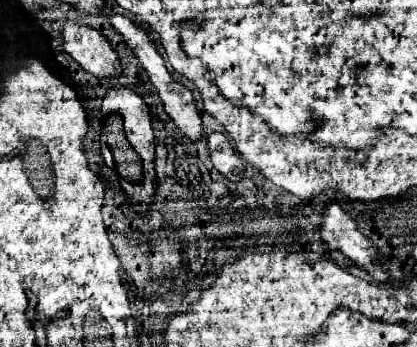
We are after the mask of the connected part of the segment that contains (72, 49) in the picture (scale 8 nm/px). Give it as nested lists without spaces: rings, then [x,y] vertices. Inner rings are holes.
[[[66,20],[62,24],[62,40],[64,50],[90,74],[104,78],[104,76],[118,76],[118,56],[108,44],[106,36],[98,30]]]

